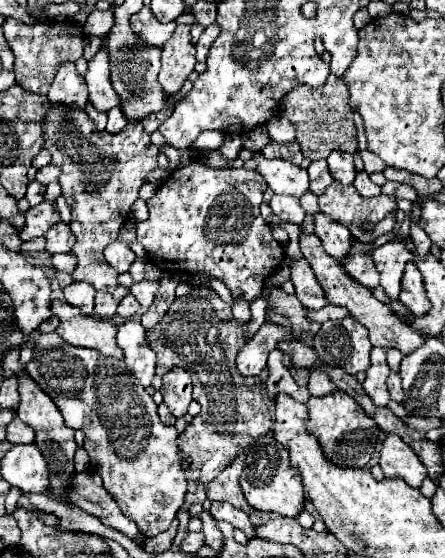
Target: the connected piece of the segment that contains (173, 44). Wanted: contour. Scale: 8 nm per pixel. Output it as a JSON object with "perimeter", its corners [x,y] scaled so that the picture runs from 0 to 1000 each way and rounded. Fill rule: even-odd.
{"perimeter":[[[400,45],[391,63],[364,84],[364,124],[355,145],[373,170],[404,163],[440,116],[440,88],[427,77],[427,45]]]}

